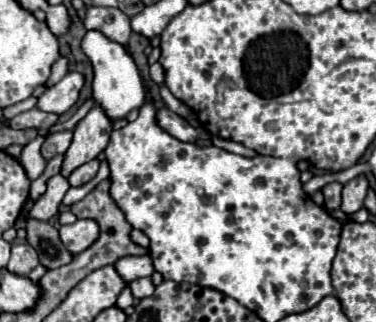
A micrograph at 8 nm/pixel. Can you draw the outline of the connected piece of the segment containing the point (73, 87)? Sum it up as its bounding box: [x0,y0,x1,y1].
[37,72,85,114]

